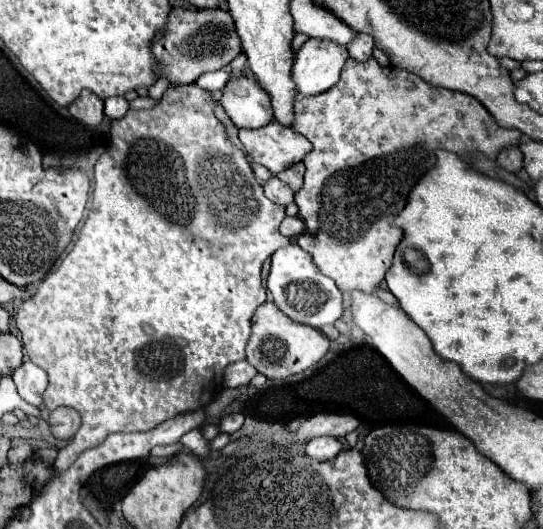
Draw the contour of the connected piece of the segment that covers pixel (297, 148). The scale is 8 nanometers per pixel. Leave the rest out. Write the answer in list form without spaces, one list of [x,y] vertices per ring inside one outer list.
[[[269,122],[257,130],[239,130],[239,140],[249,158],[255,164],[263,164],[271,174],[279,174],[295,162],[301,162],[313,148],[305,136],[279,122]]]

